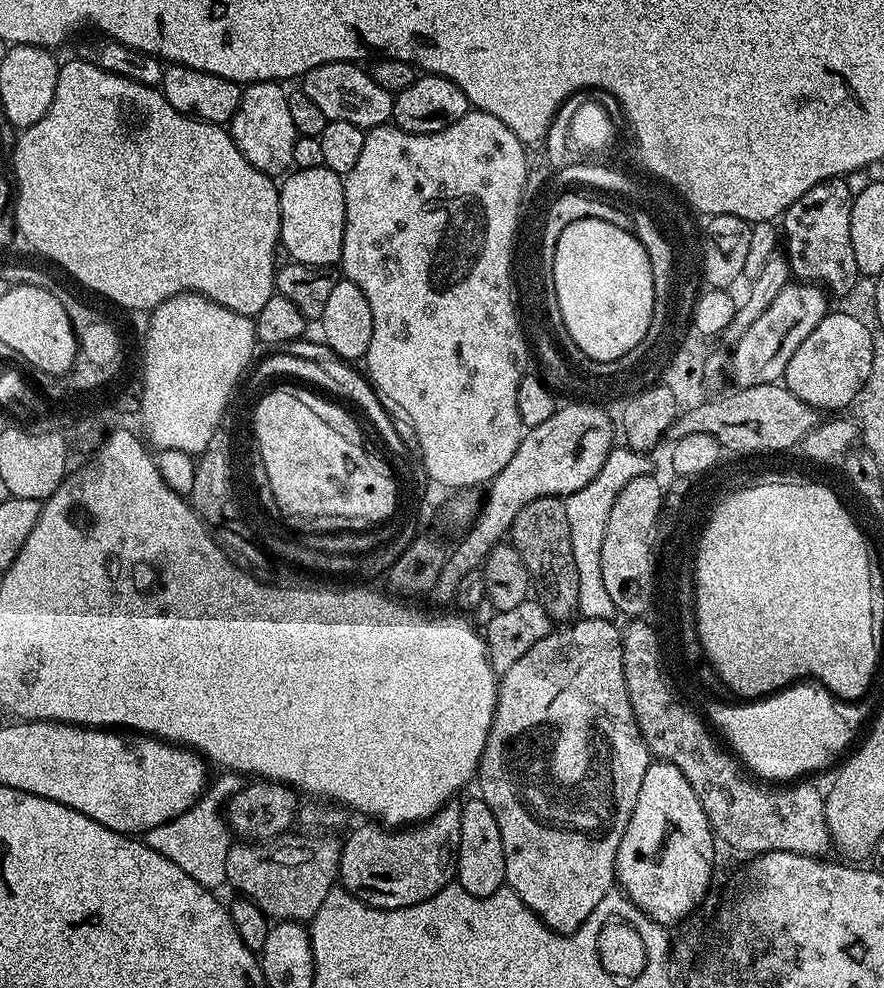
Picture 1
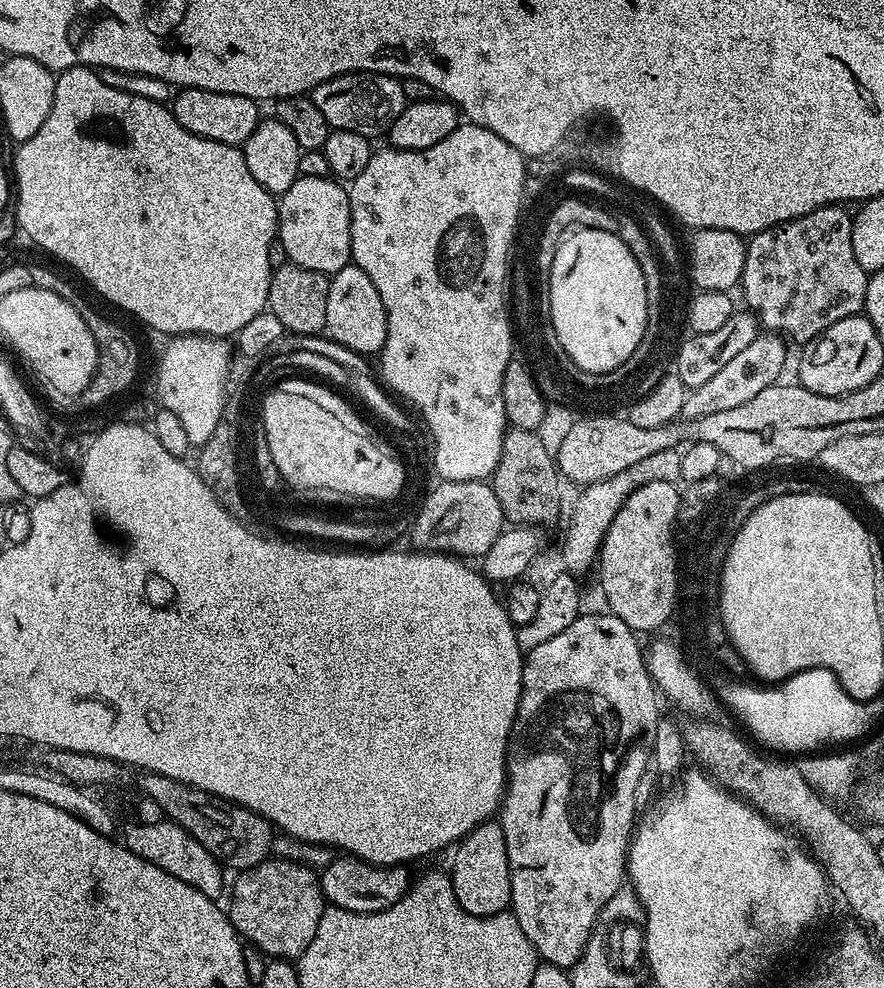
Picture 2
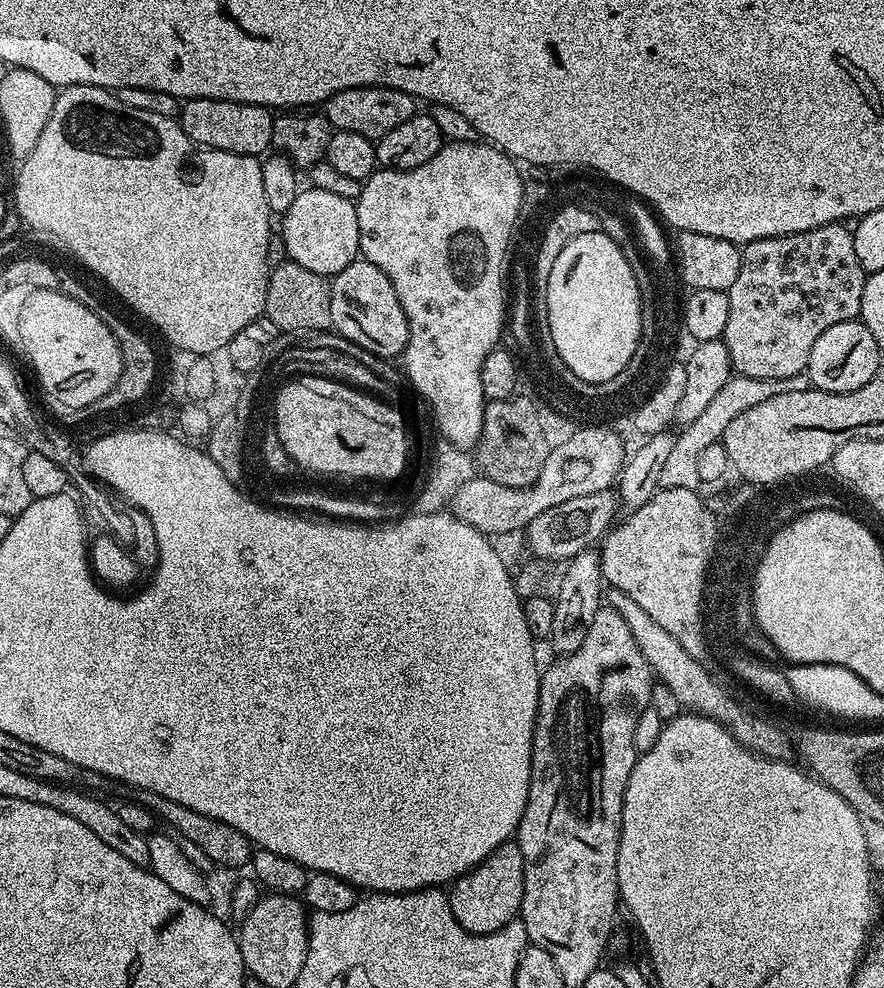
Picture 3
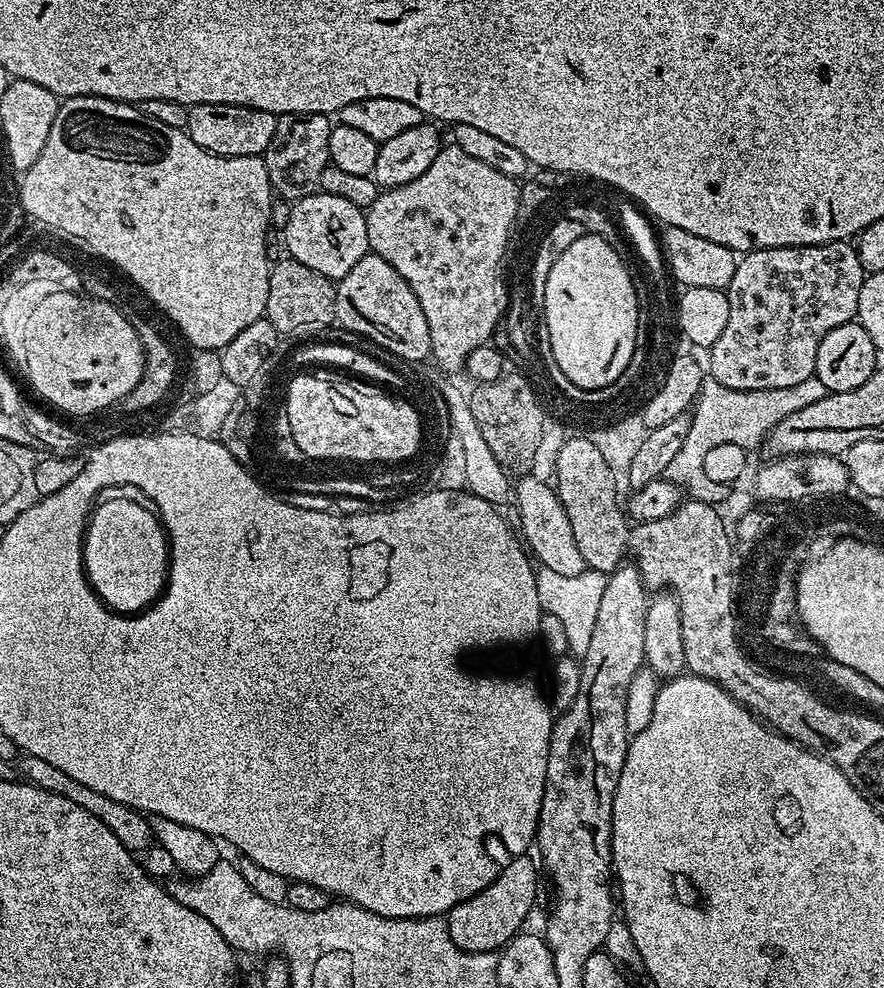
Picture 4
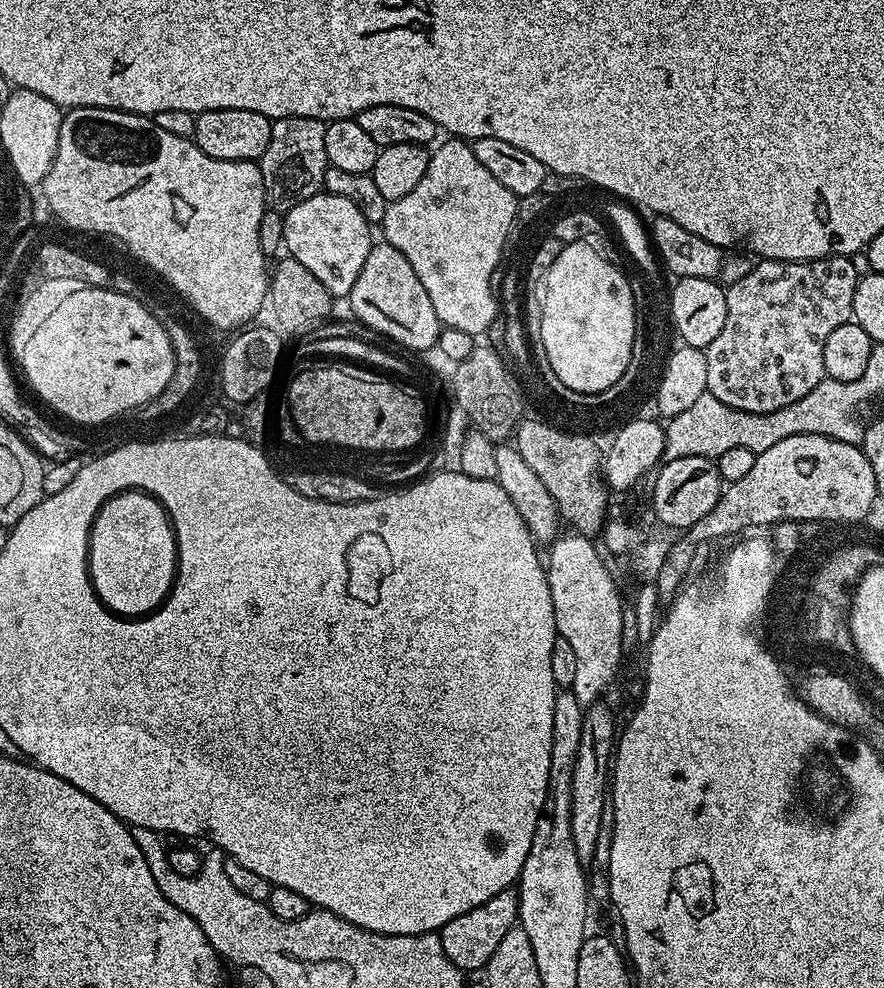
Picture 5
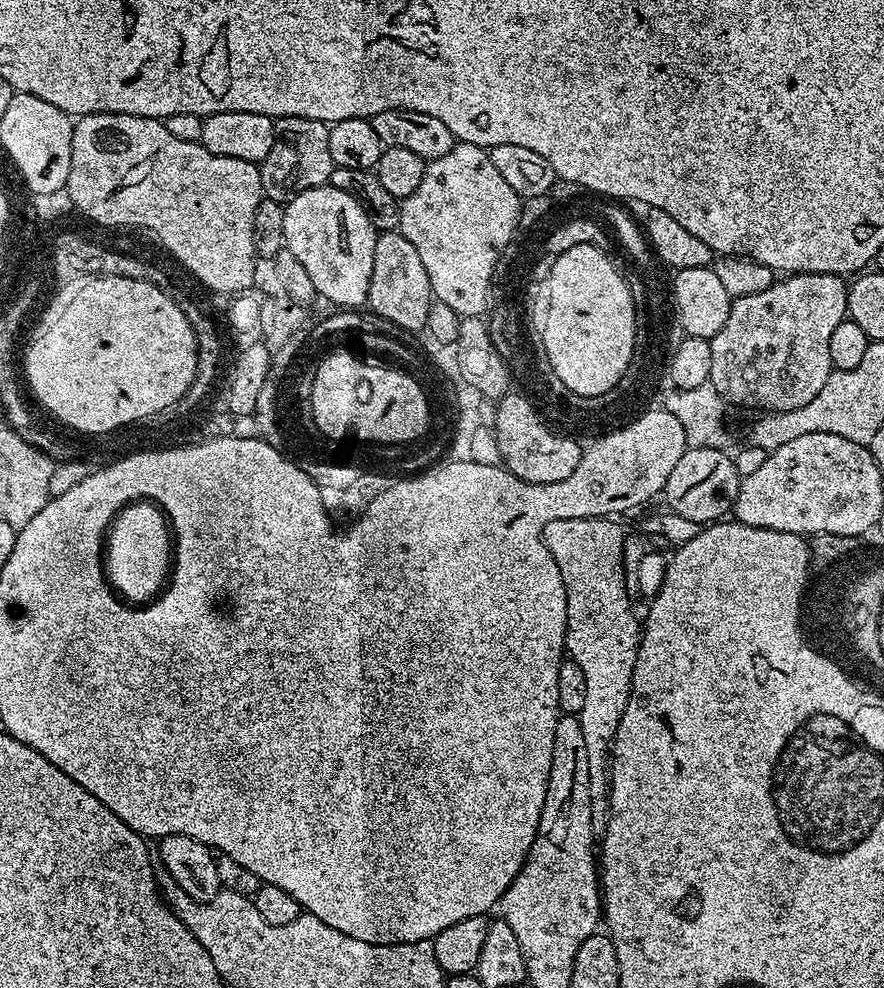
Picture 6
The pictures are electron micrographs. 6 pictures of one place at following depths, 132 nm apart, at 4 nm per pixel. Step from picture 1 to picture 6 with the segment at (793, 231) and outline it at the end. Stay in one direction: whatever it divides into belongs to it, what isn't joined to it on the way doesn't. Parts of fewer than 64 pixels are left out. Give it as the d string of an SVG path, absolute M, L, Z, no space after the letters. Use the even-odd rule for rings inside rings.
M794 272L781 275L760 293L733 299L722 330L712 336L710 382L729 405L764 408L765 413L798 410L826 386L833 366L830 362L830 334L848 316L849 285L845 277L821 272Z

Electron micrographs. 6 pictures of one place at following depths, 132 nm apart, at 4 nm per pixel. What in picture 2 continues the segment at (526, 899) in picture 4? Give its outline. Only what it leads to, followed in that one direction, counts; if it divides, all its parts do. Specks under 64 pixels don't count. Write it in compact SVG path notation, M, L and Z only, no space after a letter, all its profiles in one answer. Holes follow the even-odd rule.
M495 819L479 824L455 845L456 857L452 860L450 875L454 886L454 898L466 914L493 916L509 911L512 902L512 871L506 858L506 834Z

